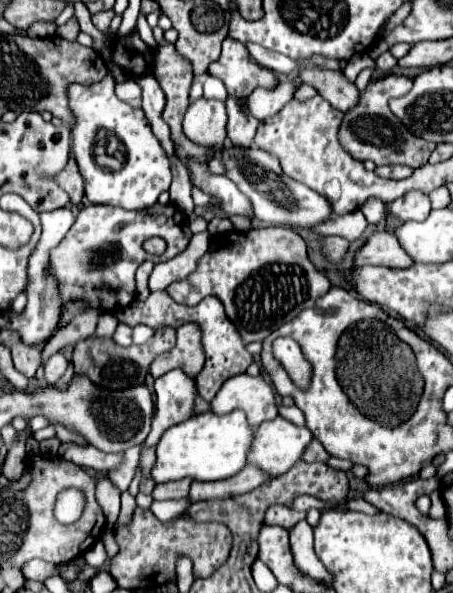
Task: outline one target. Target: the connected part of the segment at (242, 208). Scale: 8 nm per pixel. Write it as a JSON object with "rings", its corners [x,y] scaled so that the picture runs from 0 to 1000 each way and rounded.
{"rings":[[[419,273],[419,300],[424,307],[464,324],[468,337],[486,337],[490,341],[490,358],[499,364],[512,361],[539,361],[556,368],[556,351],[547,344],[547,334],[534,331],[534,324],[521,317],[521,310],[512,310],[512,304],[503,304],[499,297],[468,297],[455,287],[455,277],[433,277]]]}

